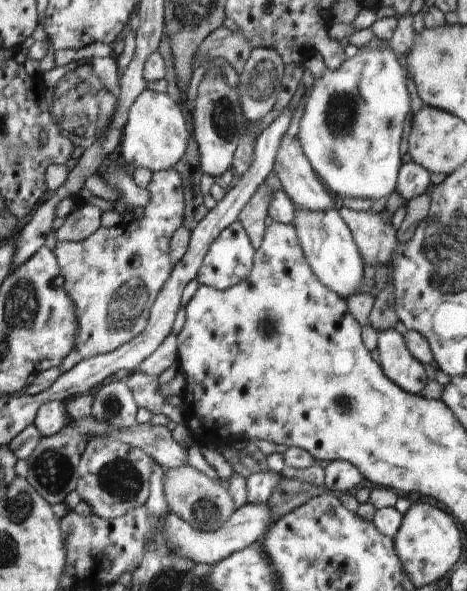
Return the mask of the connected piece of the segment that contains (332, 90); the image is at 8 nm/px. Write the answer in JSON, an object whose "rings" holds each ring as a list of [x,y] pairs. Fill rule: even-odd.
{"rings":[[[362,48],[352,58],[348,58],[338,70],[324,70],[324,74],[320,78],[309,77],[309,83],[306,88],[306,94],[303,96],[299,105],[299,112],[297,119],[300,122],[300,132],[298,132],[298,140],[302,146],[302,150],[309,160],[314,172],[319,176],[322,182],[329,186],[332,192],[336,192],[338,196],[352,196],[353,198],[372,199],[374,202],[381,198],[390,198],[392,194],[396,193],[396,186],[398,186],[398,174],[402,168],[402,156],[400,154],[400,144],[403,135],[404,121],[410,112],[411,99],[406,87],[407,74],[406,68],[398,62],[396,54],[389,49],[374,50],[370,48]]]}

